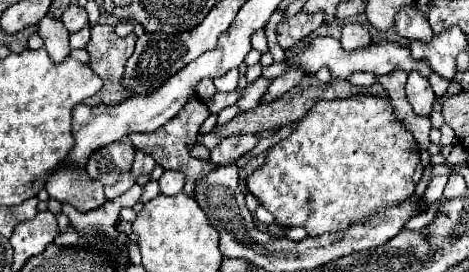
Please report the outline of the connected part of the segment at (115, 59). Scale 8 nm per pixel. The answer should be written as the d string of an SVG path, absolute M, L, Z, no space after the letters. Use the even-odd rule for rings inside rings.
M94 25L90 29L90 41L86 43L86 51L90 55L90 67L98 73L104 81L104 89L98 91L94 97L86 99L84 103L94 107L98 103L116 105L130 98L132 93L120 85L124 65L134 51L136 35L128 35L120 39L110 25Z

